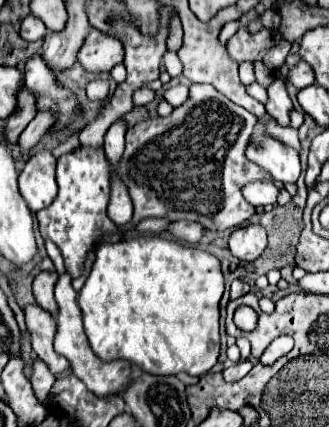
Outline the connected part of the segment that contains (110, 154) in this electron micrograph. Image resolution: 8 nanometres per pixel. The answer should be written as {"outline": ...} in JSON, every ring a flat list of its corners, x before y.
{"outline":[[117,119,105,133,103,149,107,153,107,159,115,165,121,159,121,151,125,147,125,133,127,133,127,121]]}

